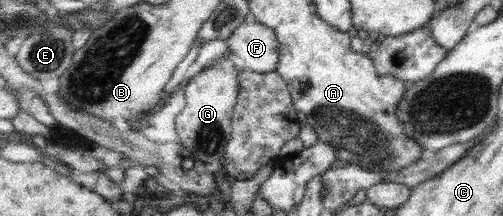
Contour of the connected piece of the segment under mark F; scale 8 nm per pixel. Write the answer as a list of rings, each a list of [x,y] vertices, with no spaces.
[[[262,23],[240,25],[229,38],[231,59],[242,69],[257,73],[278,72],[281,63],[281,44],[276,31]]]

